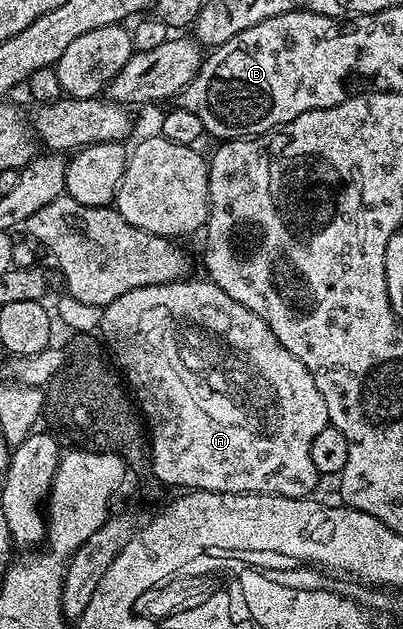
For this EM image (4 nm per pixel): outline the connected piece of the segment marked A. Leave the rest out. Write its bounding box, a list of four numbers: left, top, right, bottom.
[98,279,330,497]

